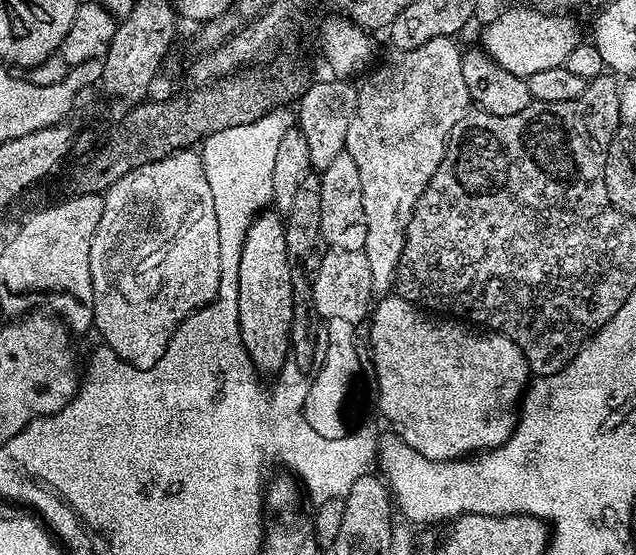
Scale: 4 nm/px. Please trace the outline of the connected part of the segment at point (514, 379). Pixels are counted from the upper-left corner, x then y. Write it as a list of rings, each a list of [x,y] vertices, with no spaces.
[[[386,296],[379,302],[382,303],[379,306],[377,303],[373,307],[372,317],[368,322],[368,327],[370,326],[370,358],[374,361],[374,378],[378,381],[376,410],[379,415],[382,413],[390,421],[389,429],[397,434],[404,444],[408,444],[408,448],[416,448],[416,452],[420,452],[420,456],[428,456],[428,460],[465,458],[484,450],[494,450],[500,444],[504,444],[509,440],[514,431],[514,426],[518,422],[518,409],[523,393],[532,378],[520,348],[516,348],[516,344],[512,344],[512,340],[508,340],[502,334],[479,332],[477,329],[467,328],[458,320],[439,320],[427,313],[427,311],[413,306],[408,300],[397,296]]]

